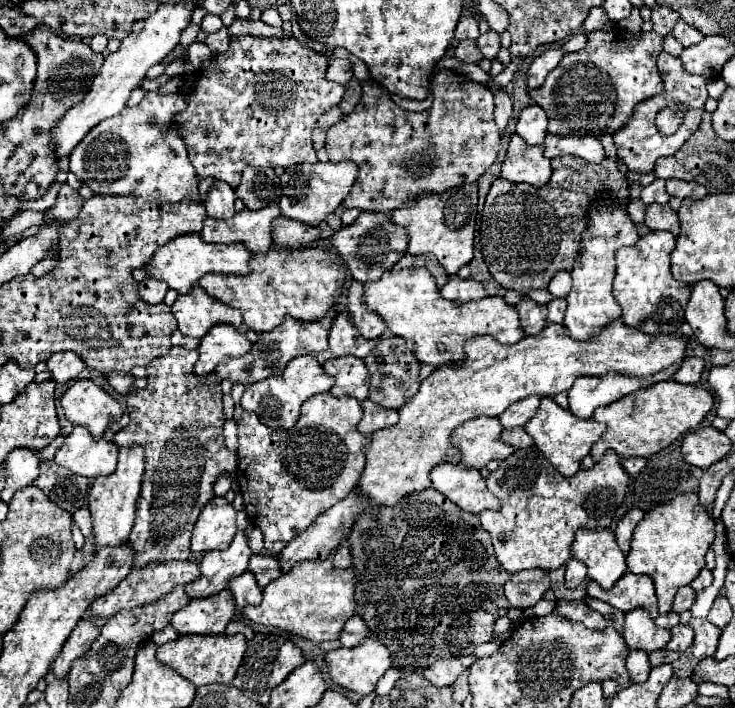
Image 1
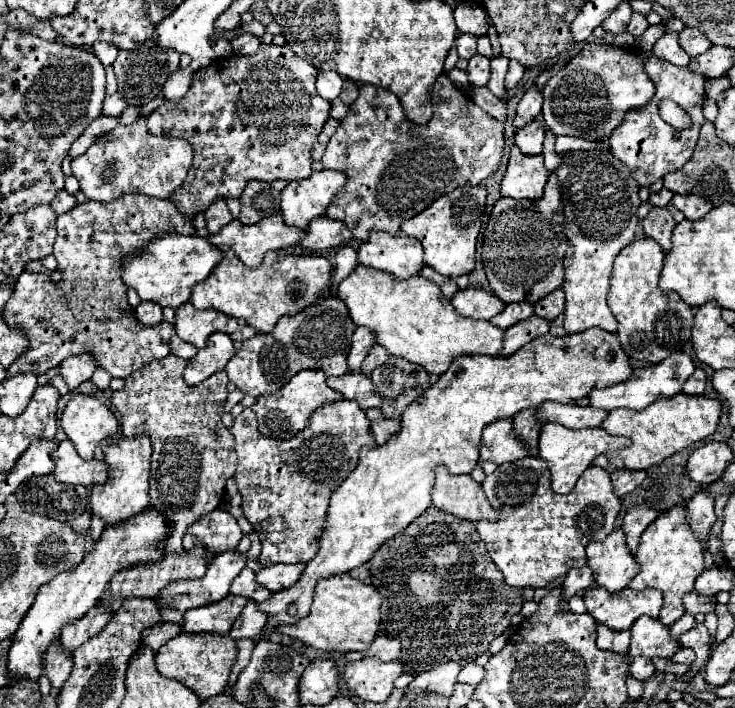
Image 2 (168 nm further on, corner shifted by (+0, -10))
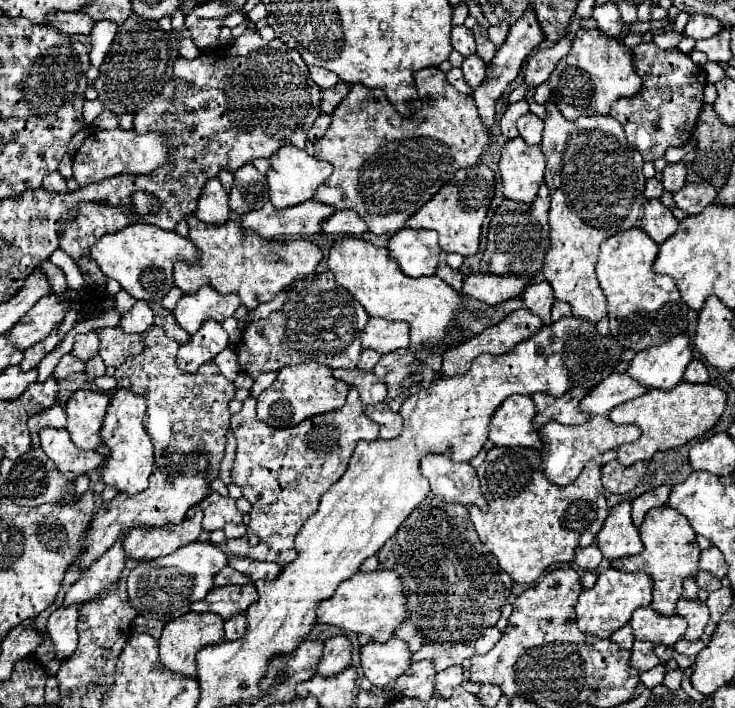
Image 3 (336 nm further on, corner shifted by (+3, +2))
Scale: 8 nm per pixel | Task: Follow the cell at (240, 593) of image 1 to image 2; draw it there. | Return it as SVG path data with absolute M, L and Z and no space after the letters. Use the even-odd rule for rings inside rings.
M249 600L249 602L245 604L241 616L235 620L229 636L235 638L235 640L237 640L237 638L255 638L255 636L263 630L265 624L267 624L265 612L259 612L257 602Z

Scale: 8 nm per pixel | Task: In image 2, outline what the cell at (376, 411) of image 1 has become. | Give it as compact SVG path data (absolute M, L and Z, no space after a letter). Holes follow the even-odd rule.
M379 416L375 420L371 420L371 436L375 438L377 444L385 444L389 436L397 434L397 430L401 428L401 422L395 418L387 418L387 416Z

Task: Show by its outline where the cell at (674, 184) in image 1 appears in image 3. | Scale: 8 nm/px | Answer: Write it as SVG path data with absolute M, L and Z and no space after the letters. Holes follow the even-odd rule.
M692 182L674 192L676 206L688 214L698 214L702 212L708 204L714 202L716 188L708 182Z

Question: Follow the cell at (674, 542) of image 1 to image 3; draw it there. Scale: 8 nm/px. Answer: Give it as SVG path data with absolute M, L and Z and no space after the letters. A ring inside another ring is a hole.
M670 506L654 508L646 514L642 526L640 526L644 552L638 556L626 556L622 560L610 562L612 568L624 570L624 572L636 572L642 570L652 578L652 608L660 612L662 616L672 616L676 602L682 594L682 582L686 576L694 576L698 572L698 558L700 548L694 540L694 530L690 528L688 520L684 516L678 516L678 512Z

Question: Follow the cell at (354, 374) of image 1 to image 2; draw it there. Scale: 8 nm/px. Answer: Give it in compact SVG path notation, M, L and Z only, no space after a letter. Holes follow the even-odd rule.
M347 372L345 376L329 376L327 384L333 390L341 392L345 400L355 400L363 410L381 406L381 396L377 394L377 390L371 384L367 374Z

